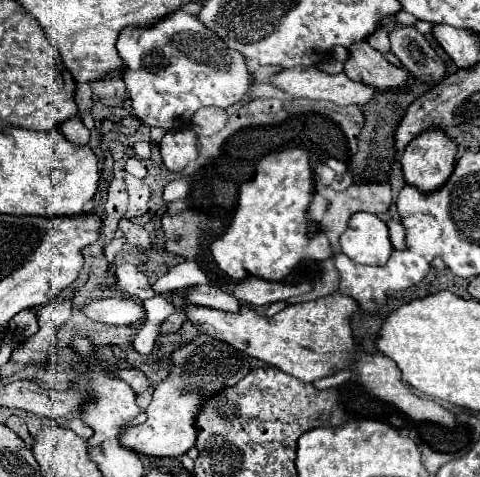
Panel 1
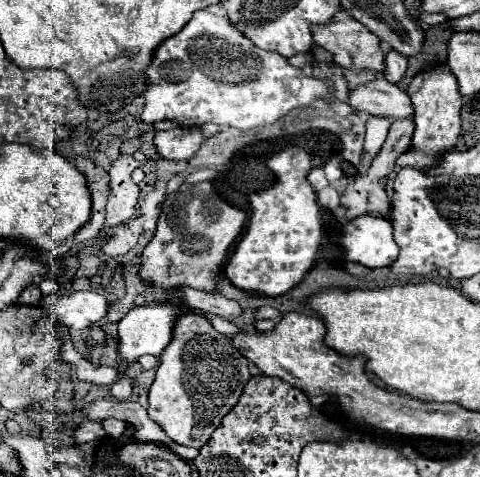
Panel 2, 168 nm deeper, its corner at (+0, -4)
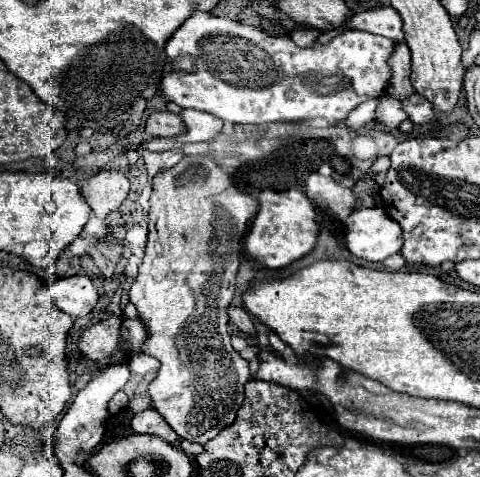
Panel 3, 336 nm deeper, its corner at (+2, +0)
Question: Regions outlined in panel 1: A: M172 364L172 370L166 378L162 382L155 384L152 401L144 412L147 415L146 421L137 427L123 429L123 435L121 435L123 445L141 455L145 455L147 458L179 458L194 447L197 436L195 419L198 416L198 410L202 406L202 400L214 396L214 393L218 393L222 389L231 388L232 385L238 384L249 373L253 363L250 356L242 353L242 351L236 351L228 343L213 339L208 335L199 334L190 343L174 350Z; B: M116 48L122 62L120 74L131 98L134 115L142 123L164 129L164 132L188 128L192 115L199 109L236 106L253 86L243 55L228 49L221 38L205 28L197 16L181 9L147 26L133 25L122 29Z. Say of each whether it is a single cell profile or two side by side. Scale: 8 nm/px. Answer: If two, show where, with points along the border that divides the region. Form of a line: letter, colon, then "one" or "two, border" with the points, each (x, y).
A: one
B: one

